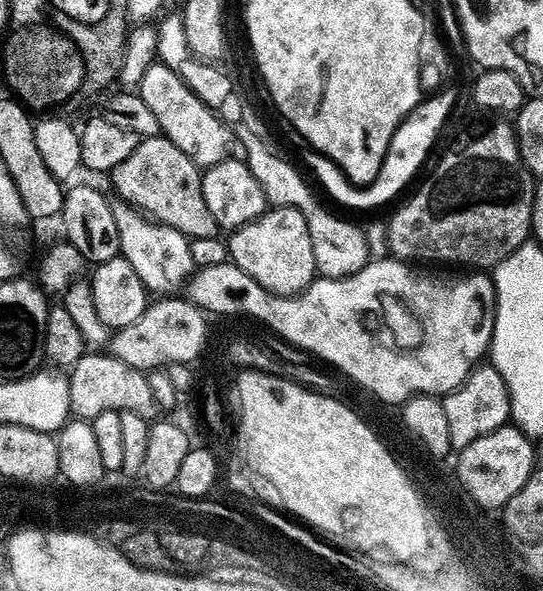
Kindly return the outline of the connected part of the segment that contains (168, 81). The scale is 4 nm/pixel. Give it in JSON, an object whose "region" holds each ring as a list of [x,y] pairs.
{"region":[[[155,63],[149,69],[138,90],[139,96],[148,105],[159,121],[161,132],[170,139],[185,156],[200,169],[209,169],[226,160],[235,158],[240,151],[237,136],[209,110],[175,72],[163,63]]]}

